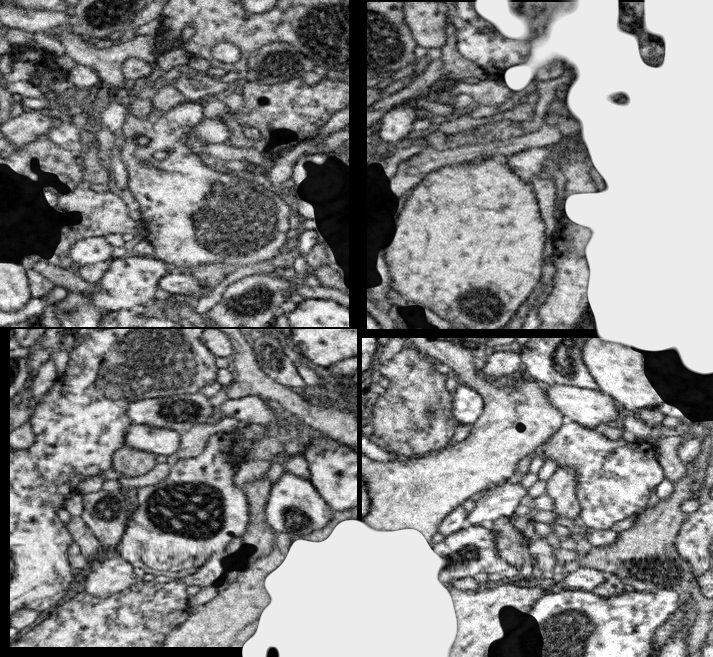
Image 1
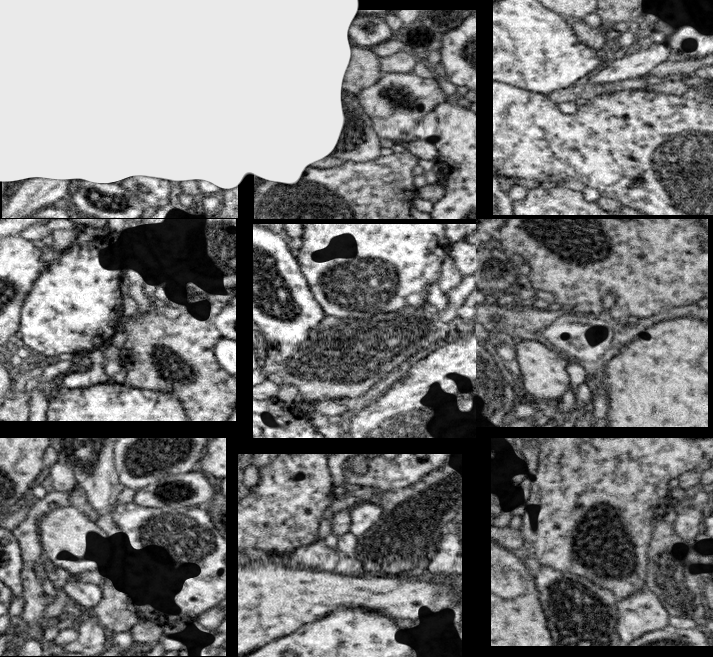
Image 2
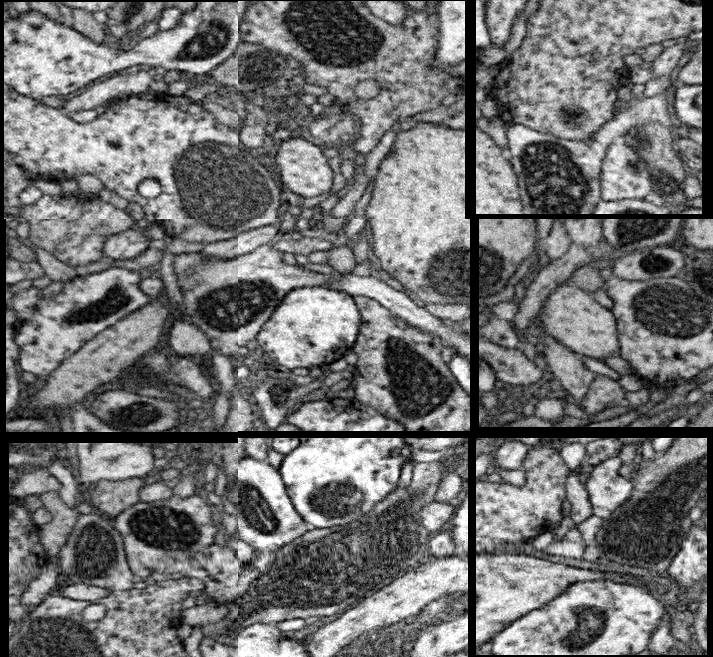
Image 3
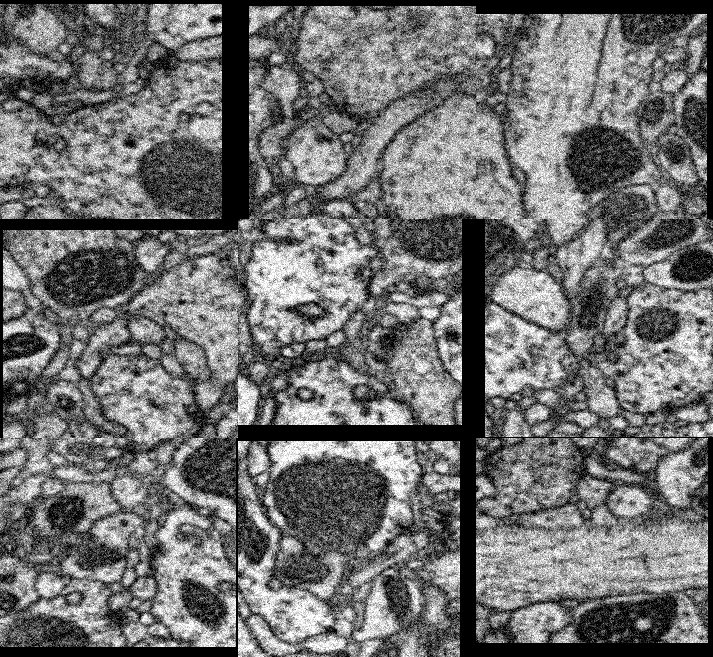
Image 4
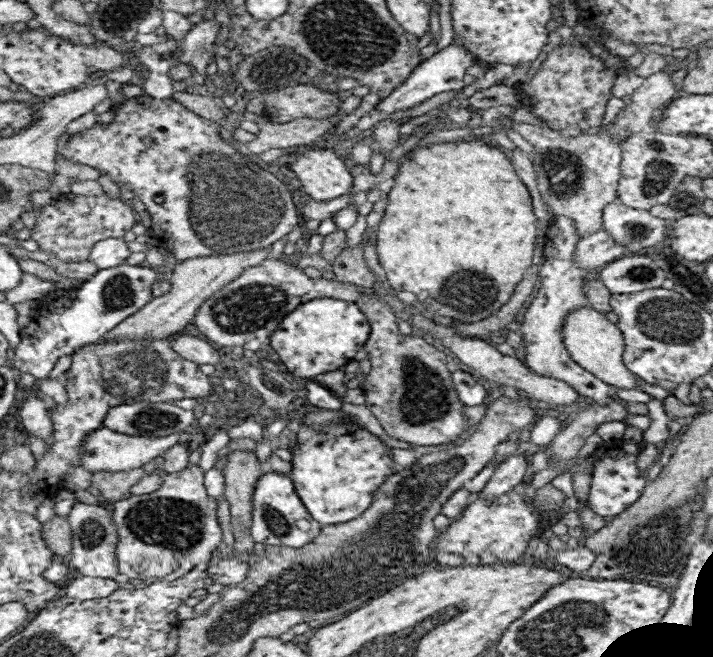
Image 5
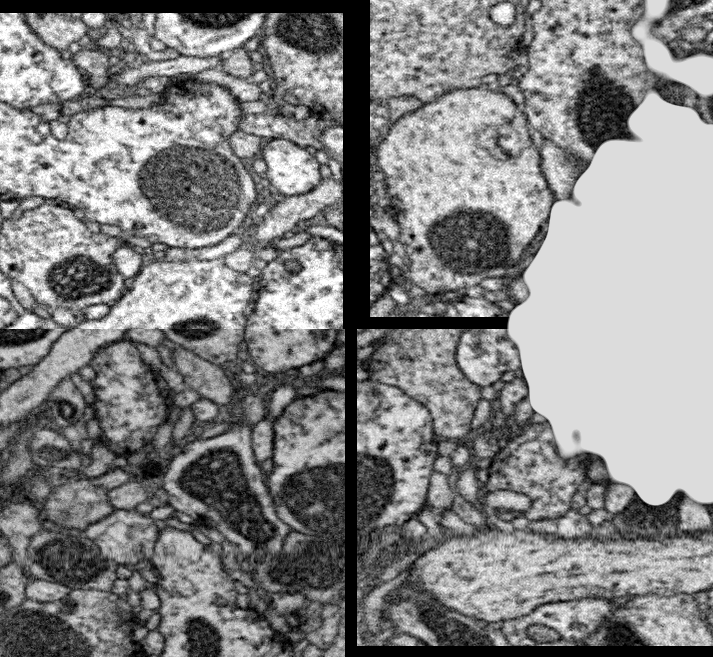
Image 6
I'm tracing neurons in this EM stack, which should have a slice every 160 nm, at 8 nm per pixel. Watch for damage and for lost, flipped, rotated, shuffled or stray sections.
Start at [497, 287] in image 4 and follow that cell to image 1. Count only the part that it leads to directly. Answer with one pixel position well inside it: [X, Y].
[616, 361]

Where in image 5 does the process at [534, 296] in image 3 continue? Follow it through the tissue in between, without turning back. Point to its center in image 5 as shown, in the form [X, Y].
[593, 252]

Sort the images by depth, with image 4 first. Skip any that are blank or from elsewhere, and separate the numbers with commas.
4, 6, 2, 3, 5, 1

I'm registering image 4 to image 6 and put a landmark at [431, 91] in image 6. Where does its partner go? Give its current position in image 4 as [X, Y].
[429, 108]

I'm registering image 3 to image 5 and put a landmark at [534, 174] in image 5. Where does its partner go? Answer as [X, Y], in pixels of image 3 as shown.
[523, 169]

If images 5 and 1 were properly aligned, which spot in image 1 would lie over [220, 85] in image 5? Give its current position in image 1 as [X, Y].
[212, 83]

